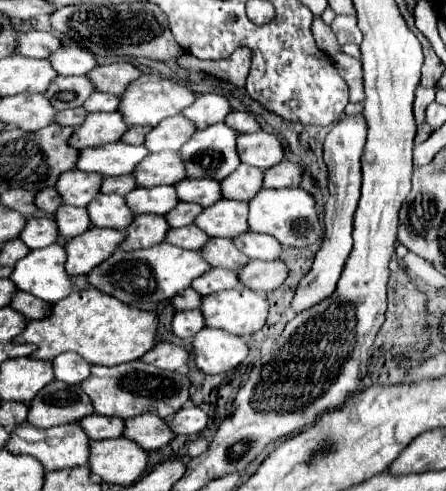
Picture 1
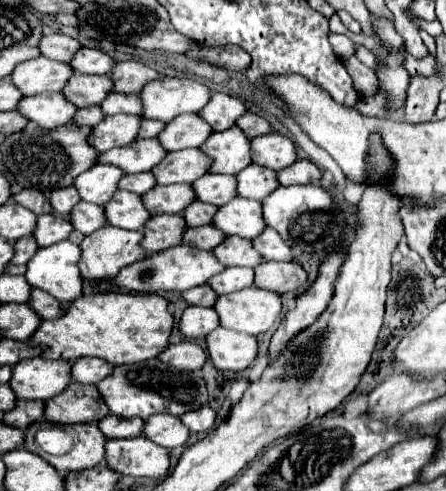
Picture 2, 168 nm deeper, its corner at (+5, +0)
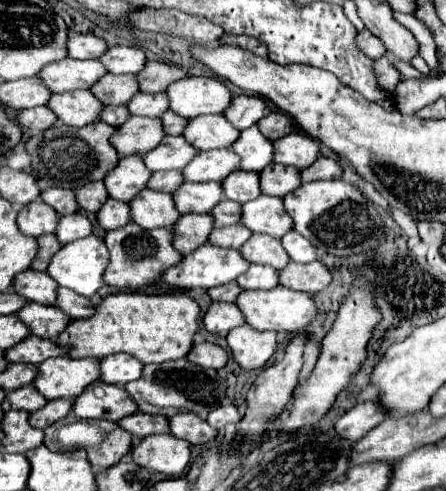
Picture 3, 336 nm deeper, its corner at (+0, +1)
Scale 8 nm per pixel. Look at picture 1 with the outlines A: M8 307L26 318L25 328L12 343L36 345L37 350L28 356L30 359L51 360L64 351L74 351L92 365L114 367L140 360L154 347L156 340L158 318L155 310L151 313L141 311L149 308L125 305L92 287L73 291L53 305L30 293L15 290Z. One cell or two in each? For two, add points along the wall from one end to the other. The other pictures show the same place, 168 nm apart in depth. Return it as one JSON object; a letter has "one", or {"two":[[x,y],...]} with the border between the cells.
{"A":{"two":[[52,305],[49,308],[49,312],[41,318],[26,320]]}}

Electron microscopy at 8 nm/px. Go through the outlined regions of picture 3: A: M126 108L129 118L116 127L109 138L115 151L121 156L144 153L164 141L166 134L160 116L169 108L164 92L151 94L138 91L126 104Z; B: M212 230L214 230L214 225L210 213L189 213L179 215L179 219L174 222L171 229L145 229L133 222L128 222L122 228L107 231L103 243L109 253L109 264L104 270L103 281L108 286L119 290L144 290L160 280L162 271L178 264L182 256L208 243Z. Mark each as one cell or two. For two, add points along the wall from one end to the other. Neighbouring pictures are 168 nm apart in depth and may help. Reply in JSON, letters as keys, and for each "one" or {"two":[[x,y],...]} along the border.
{"A":{"two":[[129,115],[135,114],[159,118]]},"B":{"two":[[171,229],[171,244],[182,255]]}}

